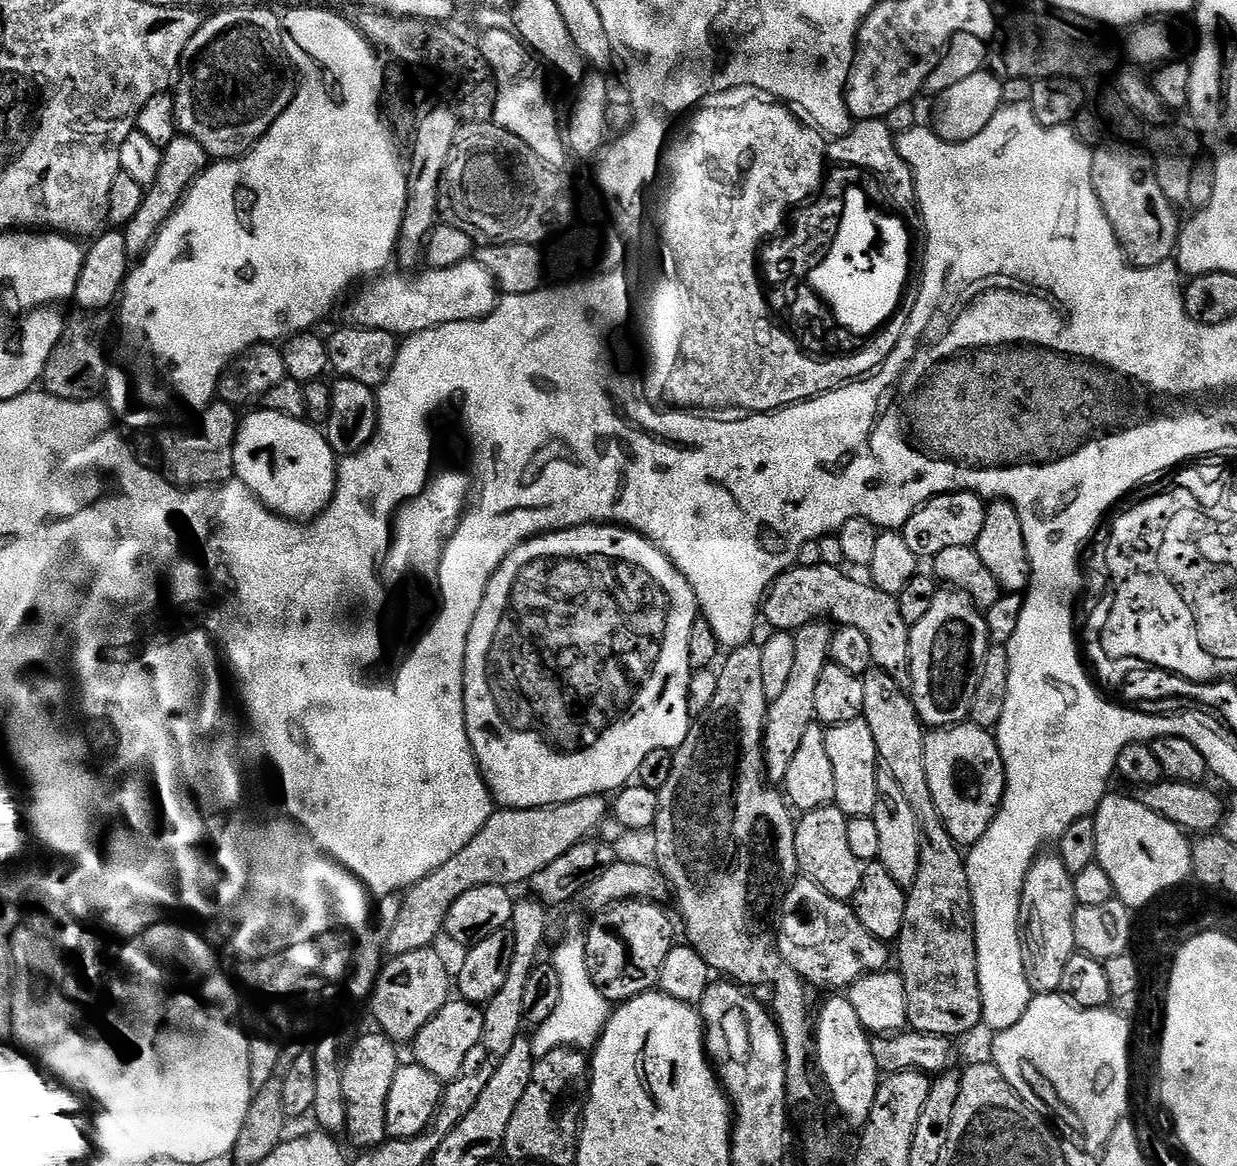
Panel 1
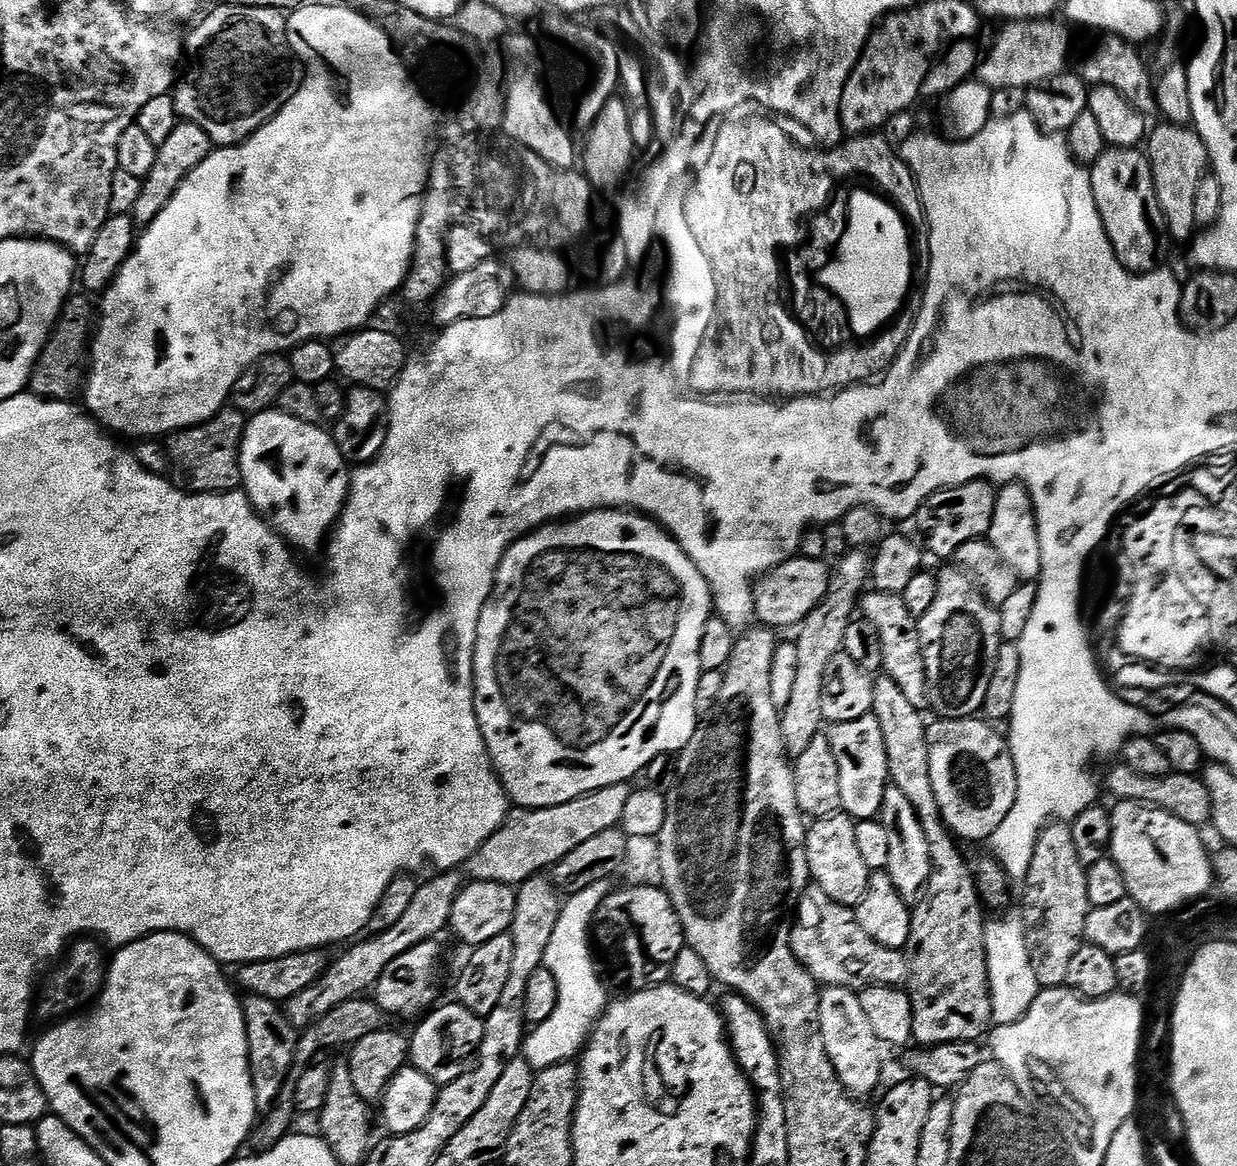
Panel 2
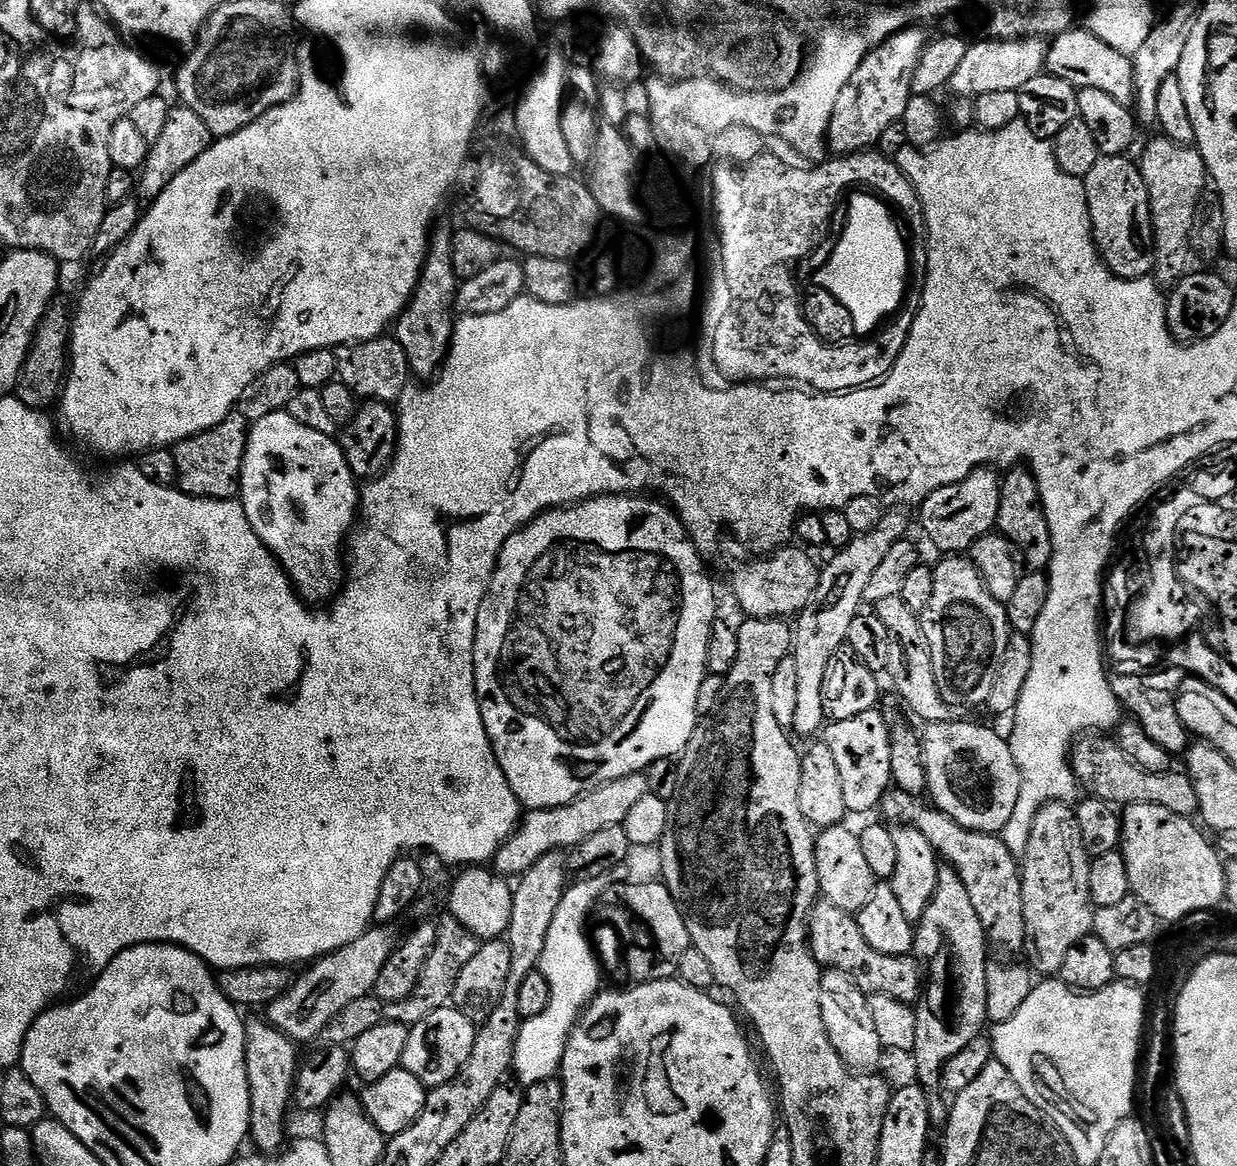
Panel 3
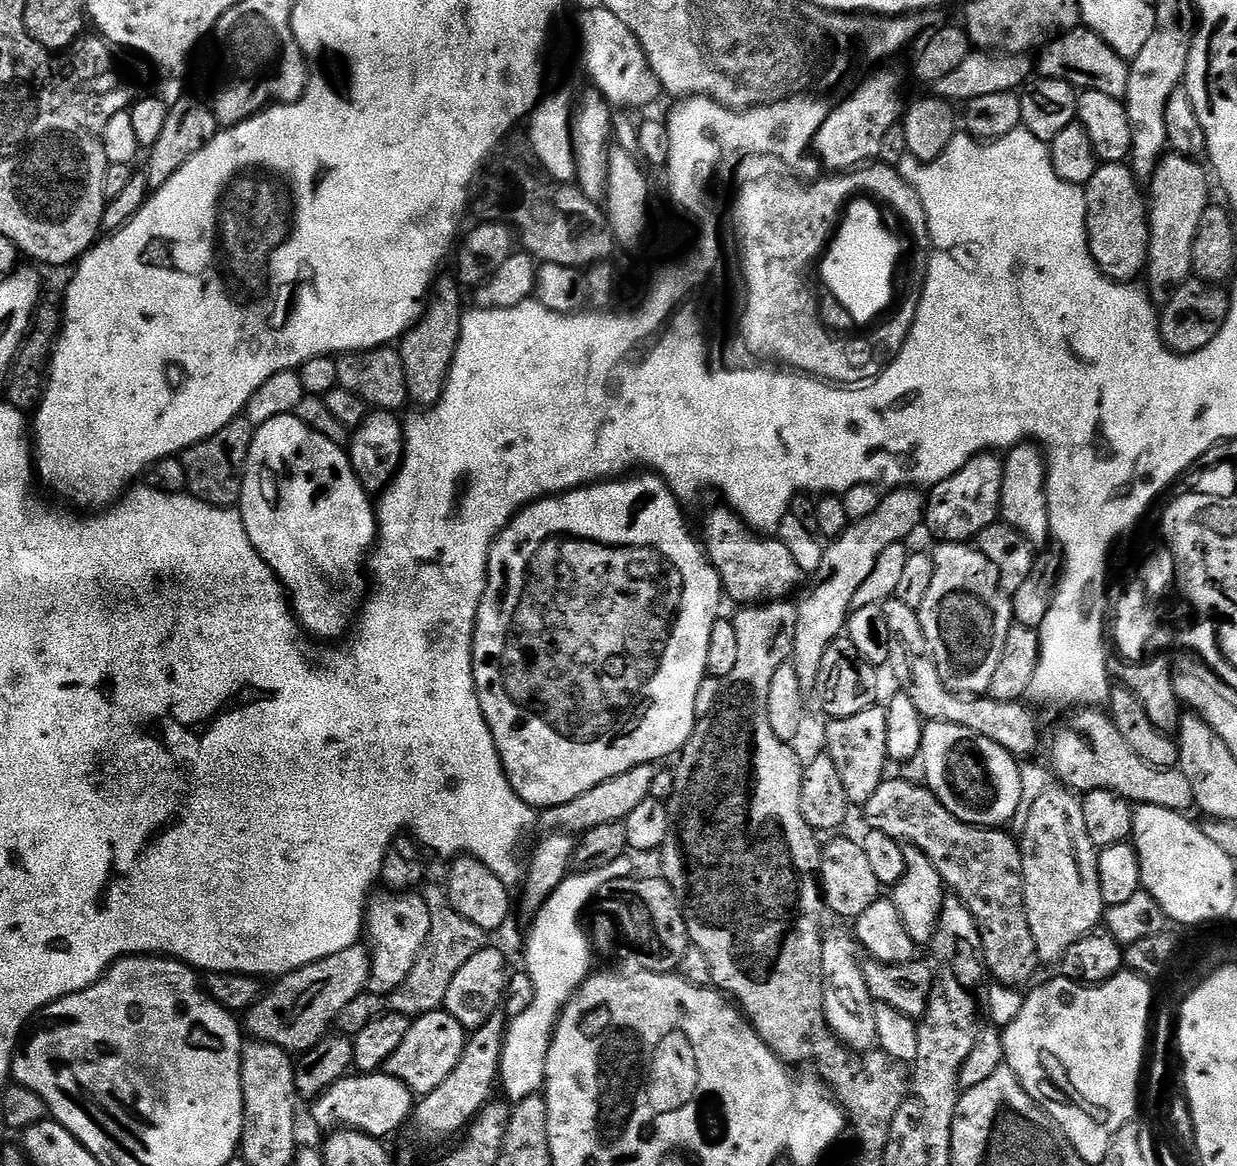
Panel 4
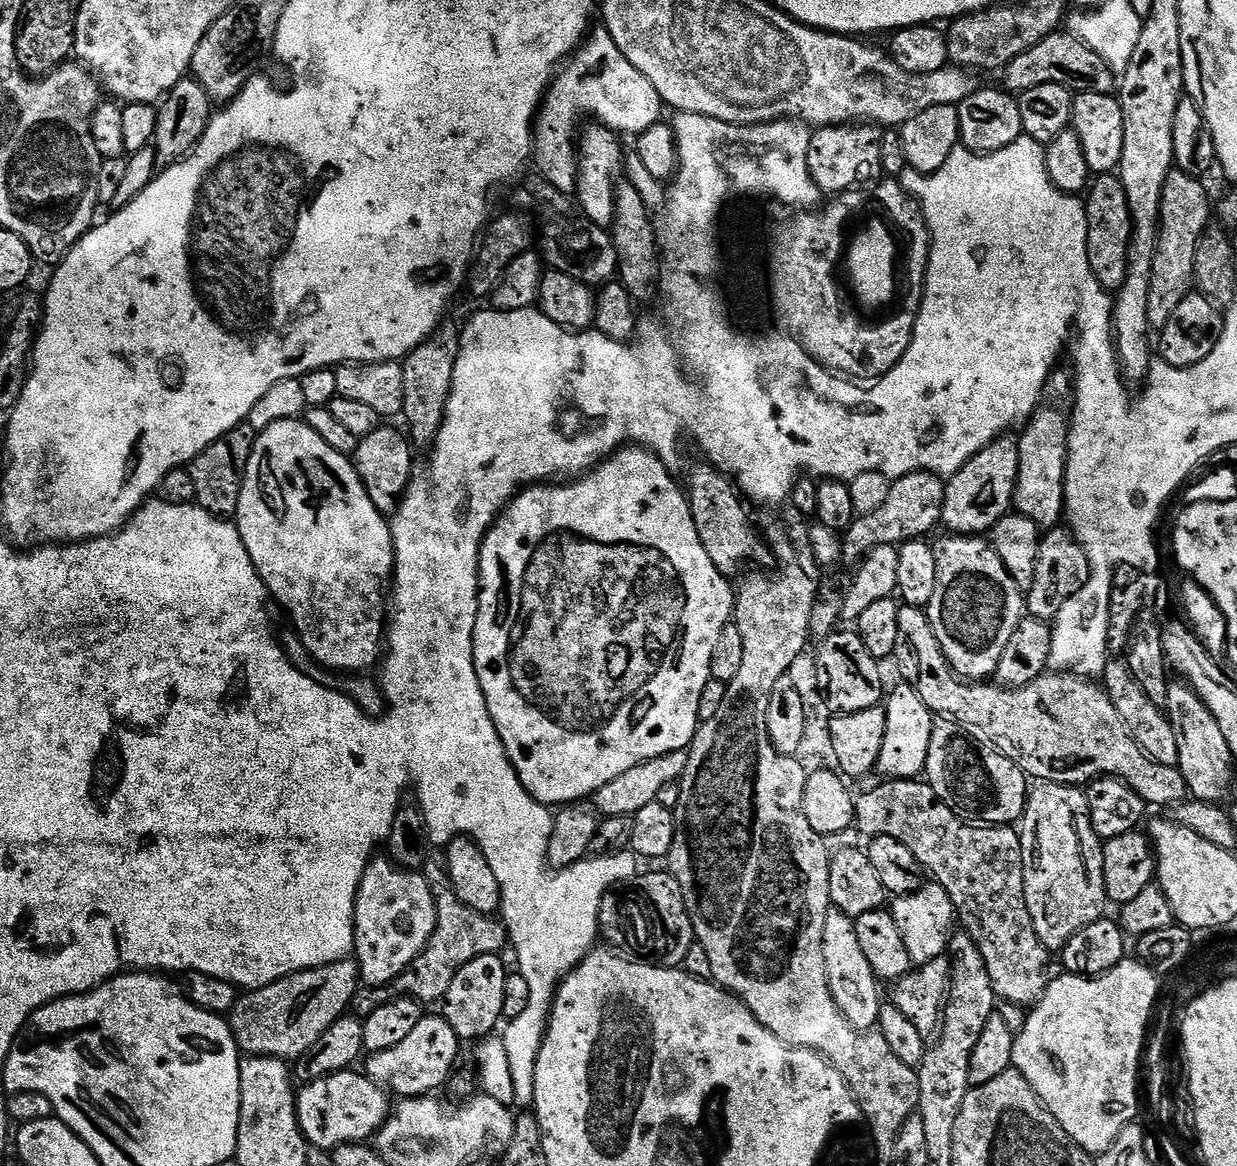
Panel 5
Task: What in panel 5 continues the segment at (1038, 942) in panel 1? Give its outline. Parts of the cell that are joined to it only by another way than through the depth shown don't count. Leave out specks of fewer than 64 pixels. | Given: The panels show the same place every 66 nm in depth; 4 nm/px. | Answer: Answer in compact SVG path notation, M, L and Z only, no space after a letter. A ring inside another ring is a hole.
M1037 783L1024 803L1018 831L1030 922L1034 922L1038 938L1049 950L1063 950L1082 926L1101 920L1104 907L1110 904L1104 877L1104 844L1090 826L1085 789L1075 784Z

